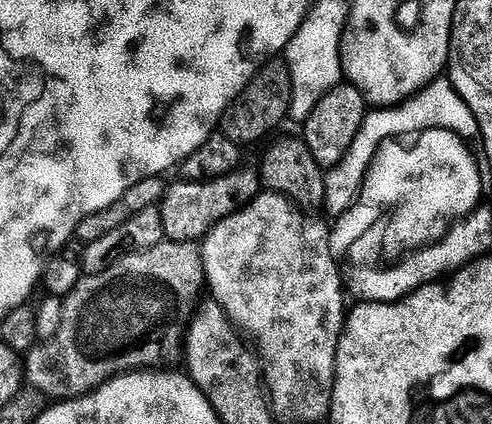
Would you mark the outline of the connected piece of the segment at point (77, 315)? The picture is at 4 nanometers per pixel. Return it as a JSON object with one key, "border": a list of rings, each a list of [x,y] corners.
{"border":[[[161,242],[152,249],[123,255],[95,276],[85,276],[61,301],[58,333],[54,344],[39,356],[30,354],[24,360],[24,380],[33,391],[54,402],[69,402],[87,396],[109,380],[125,376],[126,360],[164,360],[174,366],[184,356],[184,337],[188,325],[200,304],[198,295],[204,292],[205,272],[202,269],[202,250],[197,243],[176,244]]]}

